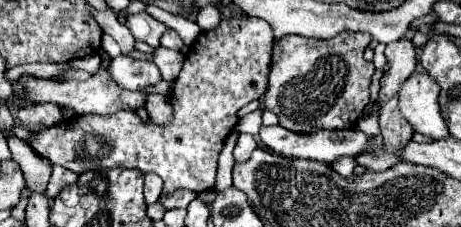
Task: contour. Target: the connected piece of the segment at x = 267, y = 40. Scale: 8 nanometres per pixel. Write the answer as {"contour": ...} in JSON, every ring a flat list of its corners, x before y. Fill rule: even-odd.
{"contour":[[258,17,222,19,216,29,202,31,190,47,170,93,174,113,168,125,142,121,134,111,118,111,110,117,80,115,48,127,31,146,52,165,62,165,78,175,112,167,140,169,160,175,166,193,180,187,194,193,210,191,216,185,216,161,224,139,238,121,236,113,246,103,260,99,266,89,272,41,270,25]]}

